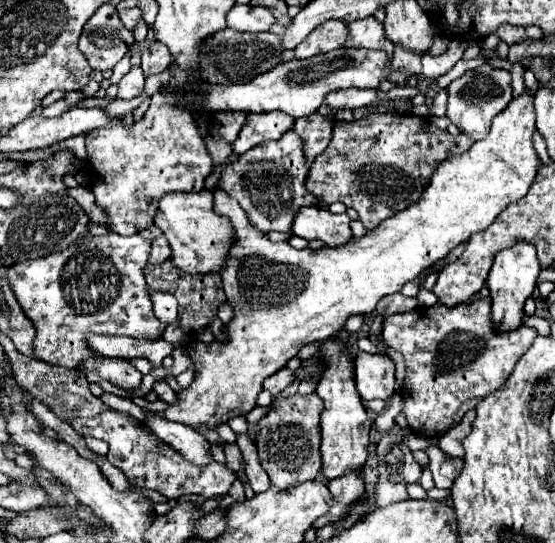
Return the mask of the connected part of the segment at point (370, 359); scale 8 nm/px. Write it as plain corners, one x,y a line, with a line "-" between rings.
358,352
354,376
356,388
364,400
388,400
394,394
394,362
384,354

